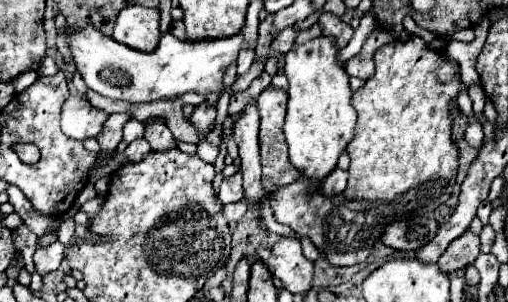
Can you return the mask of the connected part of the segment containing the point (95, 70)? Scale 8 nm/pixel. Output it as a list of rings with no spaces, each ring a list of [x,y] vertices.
[[[94,27],[82,31],[68,29],[70,51],[74,63],[82,73],[88,89],[100,93],[102,97],[122,99],[128,103],[150,103],[158,99],[180,99],[184,93],[194,91],[200,95],[222,93],[224,75],[230,65],[238,61],[238,53],[244,45],[244,35],[232,35],[222,39],[202,39],[202,41],[180,41],[172,33],[162,35],[158,47],[150,53],[130,49],[112,37],[98,33]]]

